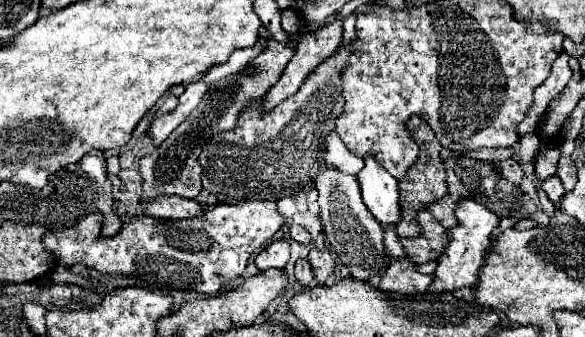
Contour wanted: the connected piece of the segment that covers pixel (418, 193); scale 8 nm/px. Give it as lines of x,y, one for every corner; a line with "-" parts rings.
414,116
410,122
408,122
408,130
410,130
410,136
420,144
420,158
418,162
406,172
404,180
400,180
400,206
402,206
402,220
398,222
396,226
396,234
400,238
416,238
420,236
422,228
418,224
418,212
428,208
430,202
434,200
440,200
444,194
446,194
446,168
444,168
444,162
440,158
440,142
436,140
432,128
420,120
418,116

